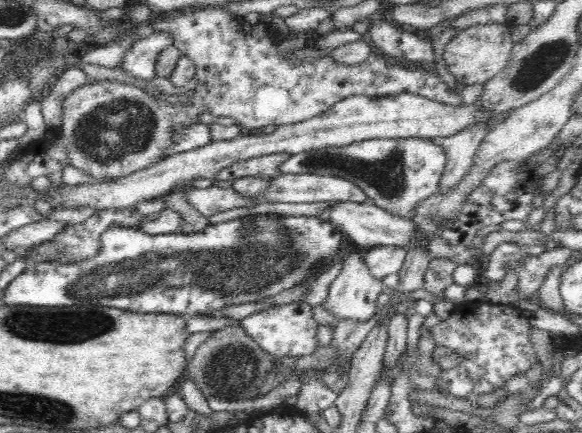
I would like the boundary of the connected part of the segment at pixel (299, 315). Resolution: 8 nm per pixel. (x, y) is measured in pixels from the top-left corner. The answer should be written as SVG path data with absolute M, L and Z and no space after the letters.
M308 303L278 304L266 310L253 313L241 320L240 327L250 335L258 345L280 357L302 357L314 354L318 345L319 323L314 321L312 308Z

